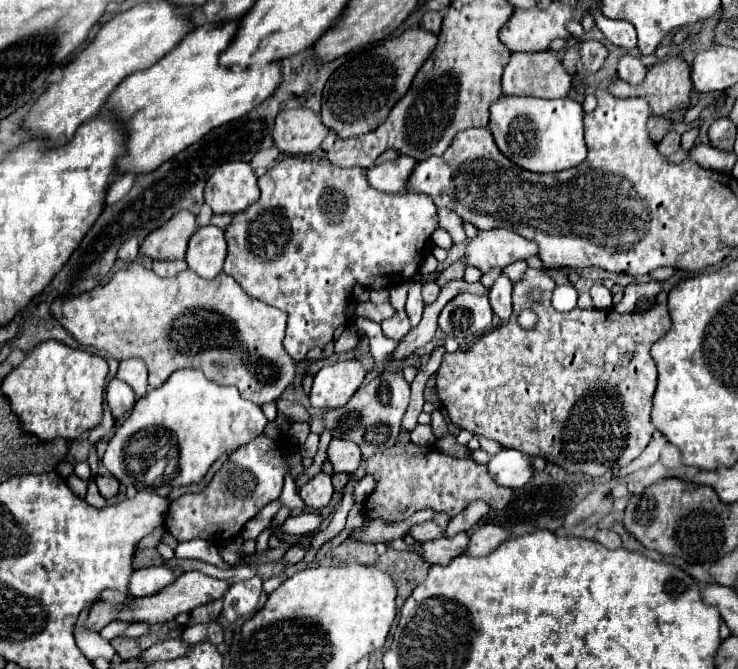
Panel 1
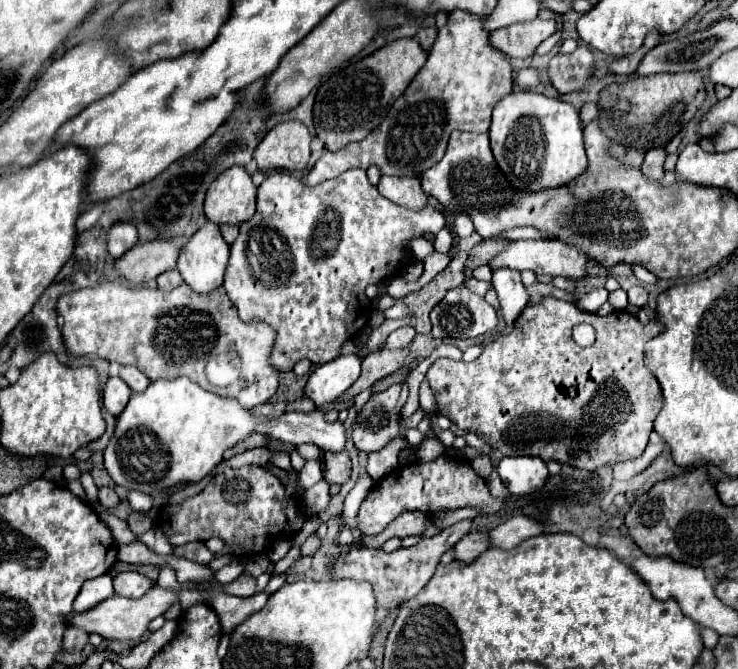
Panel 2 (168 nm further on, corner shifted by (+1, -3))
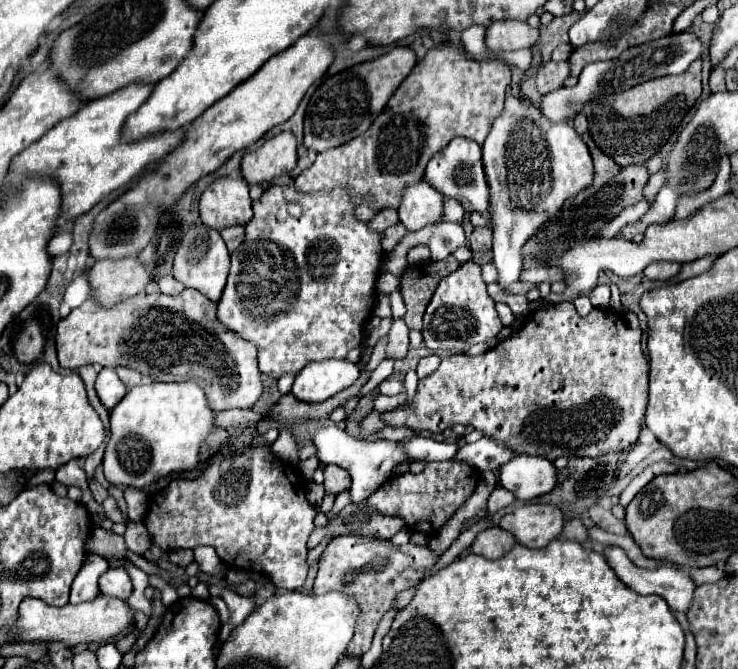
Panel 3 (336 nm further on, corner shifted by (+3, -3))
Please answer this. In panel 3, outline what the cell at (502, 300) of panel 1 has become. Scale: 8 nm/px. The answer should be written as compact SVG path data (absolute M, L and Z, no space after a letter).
M506 96L504 112L482 144L482 162L490 188L490 222L494 232L494 264L504 288L520 278L522 244L550 220L570 198L592 186L594 166L588 146L570 122L550 122L542 118L536 104L516 96Z

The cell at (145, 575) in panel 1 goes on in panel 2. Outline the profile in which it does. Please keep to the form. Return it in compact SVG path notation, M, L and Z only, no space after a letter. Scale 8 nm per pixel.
M120 572L114 578L114 590L124 598L142 598L152 586L154 582L140 572Z

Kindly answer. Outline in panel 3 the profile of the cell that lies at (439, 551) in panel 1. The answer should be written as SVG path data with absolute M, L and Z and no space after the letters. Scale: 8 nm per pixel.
M488 528L476 536L472 544L472 552L482 554L484 558L496 560L508 554L514 546L516 546L516 538L510 532L502 528Z

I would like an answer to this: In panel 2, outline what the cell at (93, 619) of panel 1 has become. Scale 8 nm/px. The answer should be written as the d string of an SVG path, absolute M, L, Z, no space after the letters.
M68 626L68 630L64 632L64 648L68 652L78 652L88 644L88 632L76 626Z

